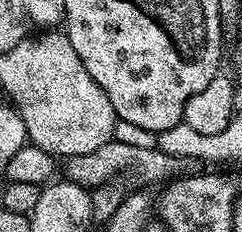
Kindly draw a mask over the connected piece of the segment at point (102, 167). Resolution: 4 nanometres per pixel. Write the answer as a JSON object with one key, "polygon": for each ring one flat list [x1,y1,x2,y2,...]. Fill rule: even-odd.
{"polygon":[[113,138,108,144,101,145,96,152,85,153,65,161,65,179,83,186,86,189,94,189,102,183,119,179,122,173,138,184,154,184,162,180,174,180,188,175,200,175,207,173,208,164,200,157,182,156,166,153,157,146,140,146,128,142,120,142]]}

